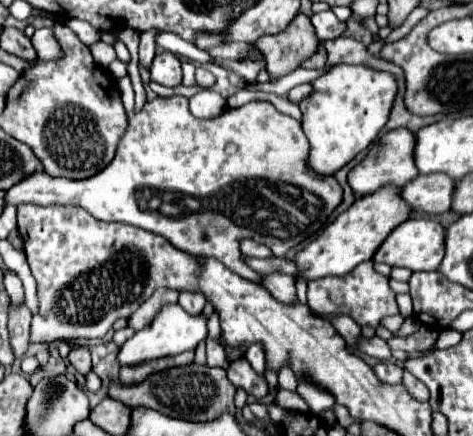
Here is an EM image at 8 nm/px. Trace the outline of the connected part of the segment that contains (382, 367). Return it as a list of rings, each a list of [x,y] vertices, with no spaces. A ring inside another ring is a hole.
[[[379,363],[373,367],[375,369],[375,375],[383,381],[383,383],[389,383],[389,385],[399,385],[401,379],[403,379],[403,371],[401,367],[393,365],[393,363]]]

